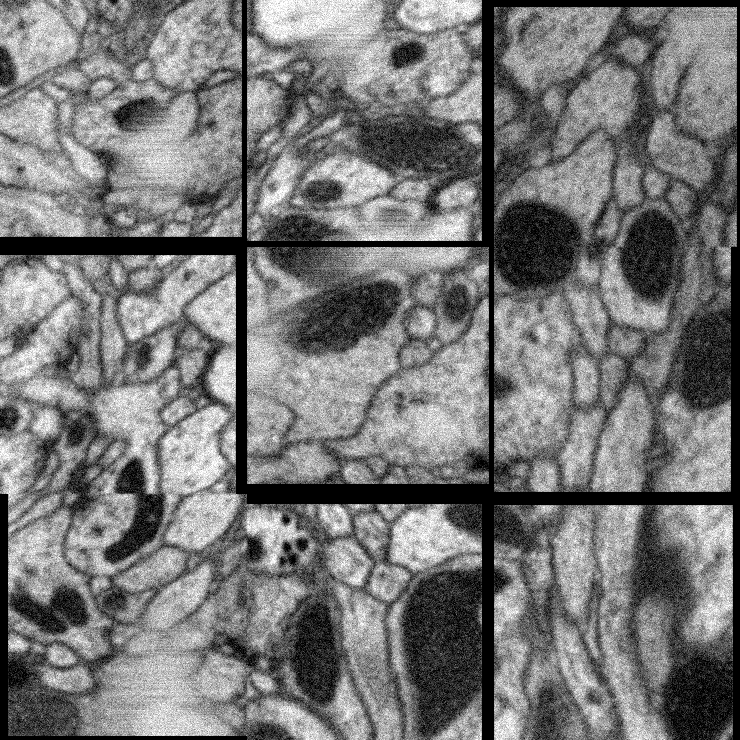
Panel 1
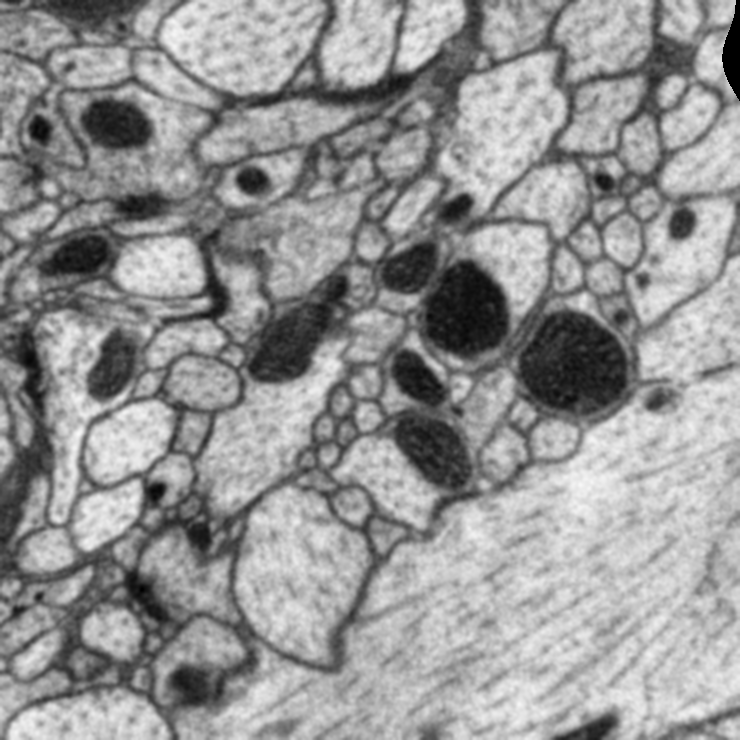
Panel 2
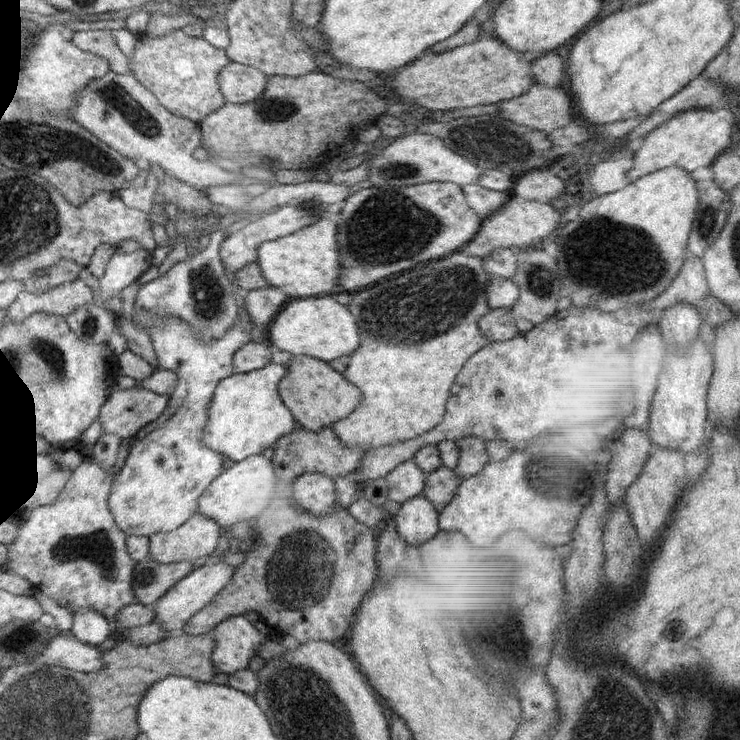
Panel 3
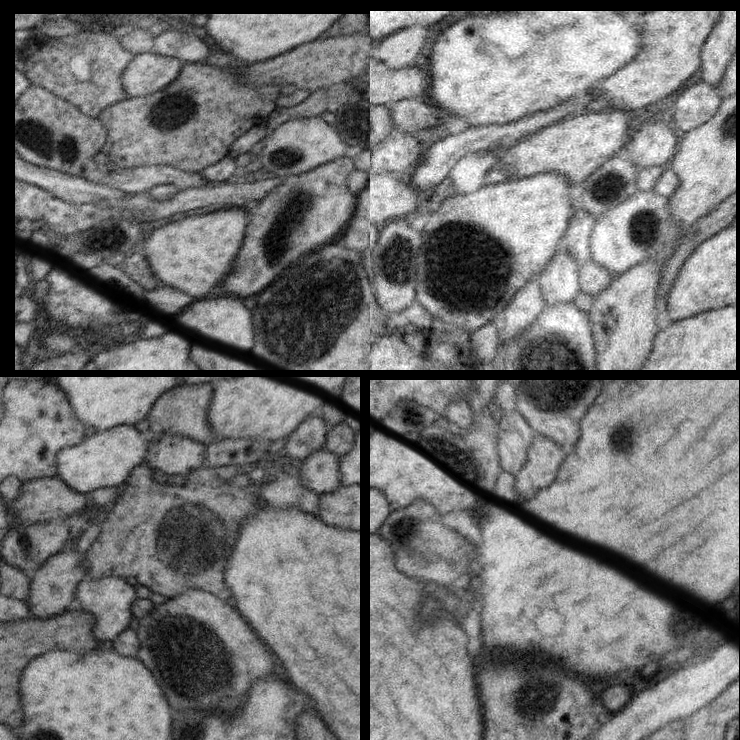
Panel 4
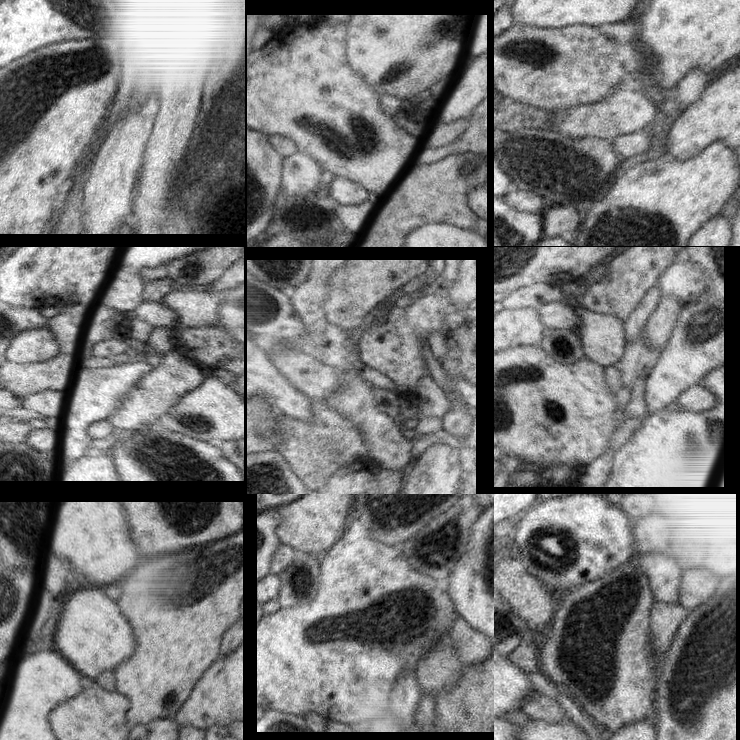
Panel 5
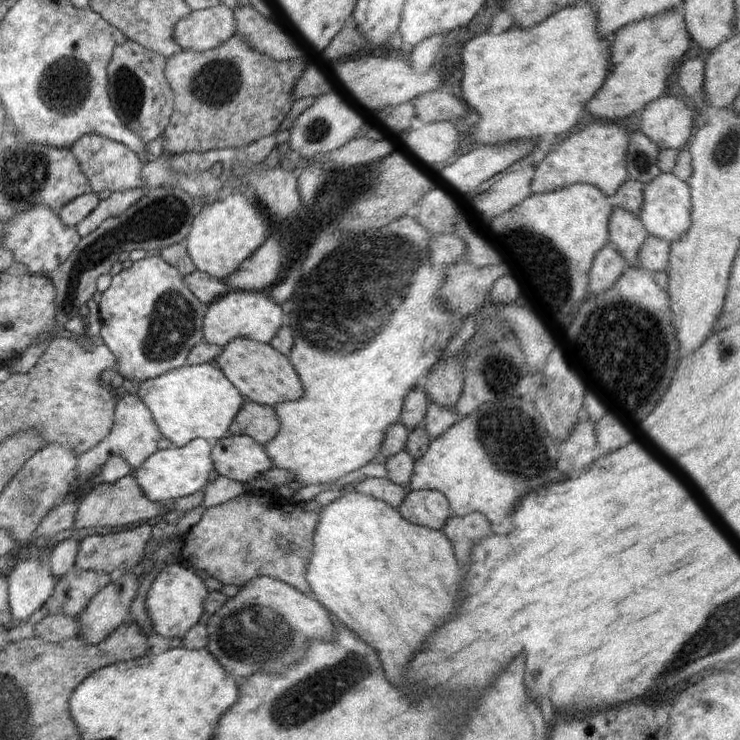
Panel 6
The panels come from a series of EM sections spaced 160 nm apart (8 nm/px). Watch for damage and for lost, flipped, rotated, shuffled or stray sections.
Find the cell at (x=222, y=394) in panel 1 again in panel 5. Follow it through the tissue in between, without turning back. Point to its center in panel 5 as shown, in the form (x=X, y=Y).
(x=93, y=635)

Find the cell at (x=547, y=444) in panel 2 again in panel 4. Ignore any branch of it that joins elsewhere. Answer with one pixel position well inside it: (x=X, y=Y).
(x=542, y=461)

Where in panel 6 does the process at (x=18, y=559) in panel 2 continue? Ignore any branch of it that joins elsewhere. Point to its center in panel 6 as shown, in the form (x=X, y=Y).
(x=124, y=503)

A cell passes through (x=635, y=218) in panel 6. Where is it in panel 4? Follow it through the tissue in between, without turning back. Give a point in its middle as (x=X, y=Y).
(x=560, y=278)

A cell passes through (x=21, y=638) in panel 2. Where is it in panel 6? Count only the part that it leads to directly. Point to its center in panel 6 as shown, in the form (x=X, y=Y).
(x=73, y=593)

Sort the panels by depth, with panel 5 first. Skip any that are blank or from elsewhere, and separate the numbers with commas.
5, 1, 3, 4, 6, 2

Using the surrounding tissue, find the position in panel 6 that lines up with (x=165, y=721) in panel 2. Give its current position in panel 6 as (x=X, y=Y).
(x=213, y=672)

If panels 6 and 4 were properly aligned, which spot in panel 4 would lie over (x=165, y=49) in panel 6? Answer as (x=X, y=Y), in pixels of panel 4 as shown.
(x=81, y=96)

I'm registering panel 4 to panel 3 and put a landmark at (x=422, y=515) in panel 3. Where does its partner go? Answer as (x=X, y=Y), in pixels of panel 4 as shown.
(x=325, y=484)

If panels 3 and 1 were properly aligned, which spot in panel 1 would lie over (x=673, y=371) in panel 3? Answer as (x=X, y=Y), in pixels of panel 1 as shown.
(x=571, y=382)

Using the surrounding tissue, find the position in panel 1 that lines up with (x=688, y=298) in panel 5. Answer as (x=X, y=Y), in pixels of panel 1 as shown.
(x=124, y=345)

